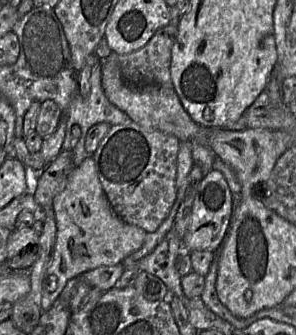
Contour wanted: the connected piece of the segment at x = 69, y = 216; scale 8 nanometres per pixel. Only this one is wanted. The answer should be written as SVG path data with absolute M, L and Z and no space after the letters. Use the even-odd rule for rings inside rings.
M91 156L70 173L63 191L53 200L56 241L50 264L42 282L42 309L53 306L68 281L100 266L121 263L142 247L147 232L124 222L112 209L99 180Z

